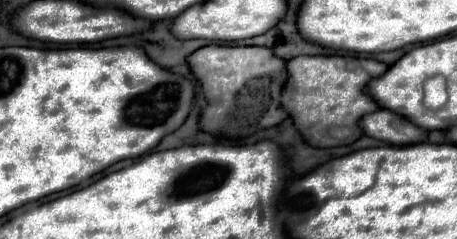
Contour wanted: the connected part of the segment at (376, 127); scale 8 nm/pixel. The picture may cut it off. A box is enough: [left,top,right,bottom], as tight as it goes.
[360,109,426,145]

